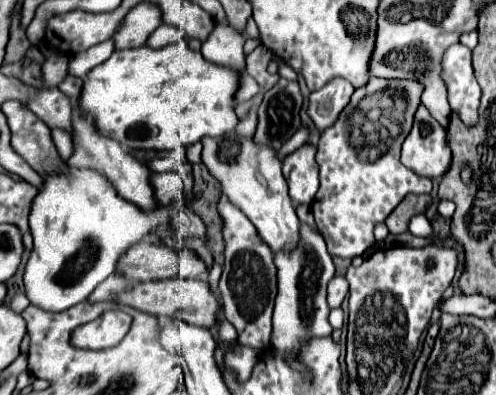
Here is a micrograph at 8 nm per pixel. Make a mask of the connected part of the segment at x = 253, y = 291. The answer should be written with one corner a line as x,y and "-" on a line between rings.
226,197
220,199
220,215
224,219
226,239
226,261
220,279
220,295
224,303
224,319
230,321
238,331
238,343
256,349
266,349
272,333
272,309
276,297
276,267
272,249
260,239
250,219
234,207

